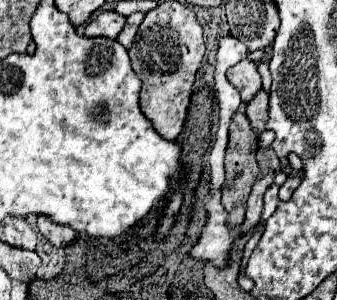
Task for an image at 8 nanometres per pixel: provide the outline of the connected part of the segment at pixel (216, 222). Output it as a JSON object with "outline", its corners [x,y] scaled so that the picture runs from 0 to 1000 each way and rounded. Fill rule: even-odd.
{"outline":[[[647,560],[629,567],[623,587],[623,660],[605,673],[611,693],[611,747],[588,787],[588,807],[570,820],[564,853],[593,867],[623,867],[641,887],[665,887],[694,800],[712,793],[712,753],[677,760],[671,753],[671,707],[653,680],[653,620],[665,607],[665,580]]]}

